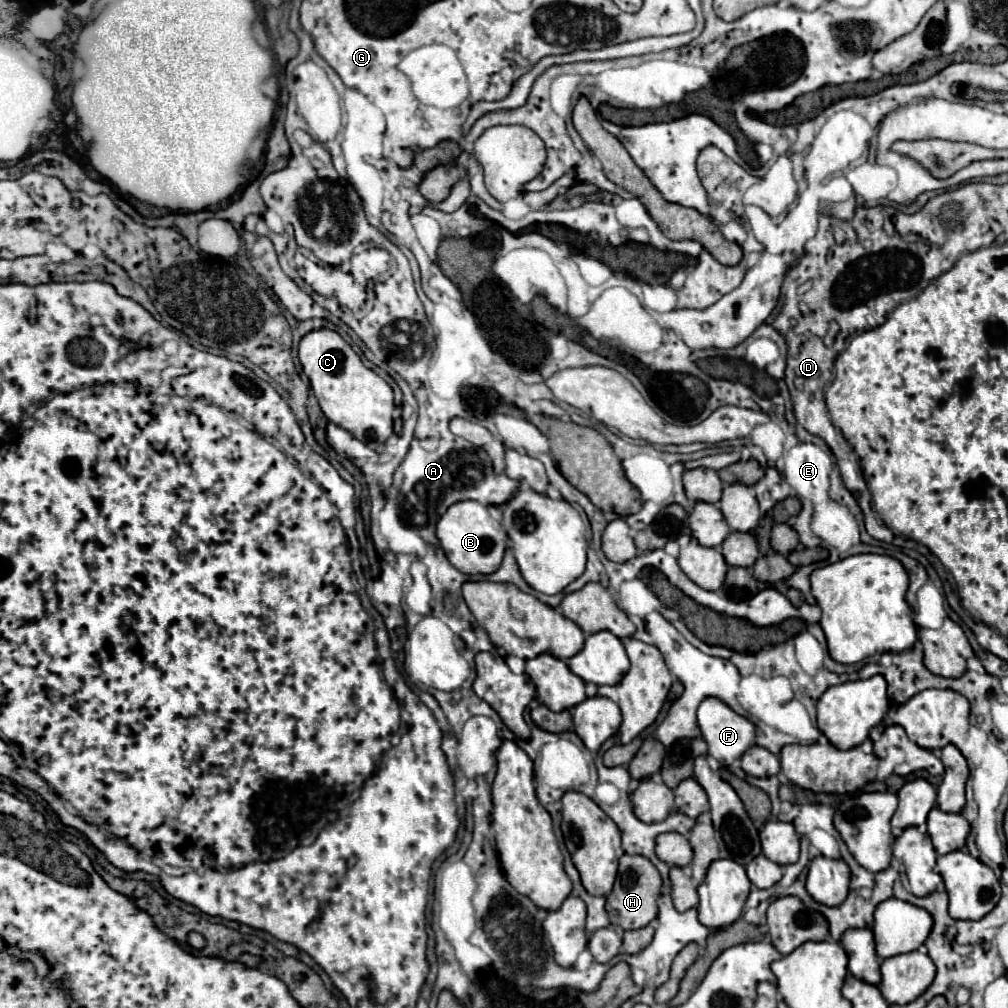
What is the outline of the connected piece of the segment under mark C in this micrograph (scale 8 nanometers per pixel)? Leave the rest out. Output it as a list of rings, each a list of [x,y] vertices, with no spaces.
[[[313,329],[299,343],[299,361],[325,417],[351,431],[359,441],[383,445],[393,433],[393,389],[367,369],[351,345],[331,329]]]

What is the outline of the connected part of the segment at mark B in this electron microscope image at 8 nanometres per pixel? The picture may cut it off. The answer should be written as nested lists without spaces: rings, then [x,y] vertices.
[[[473,501],[455,503],[453,507],[449,507],[449,511],[437,523],[437,539],[449,563],[465,575],[475,575],[475,573],[489,575],[497,571],[505,555],[507,541],[509,541],[505,529],[501,527],[499,521],[495,521],[489,515],[487,507],[481,503],[473,503]]]

